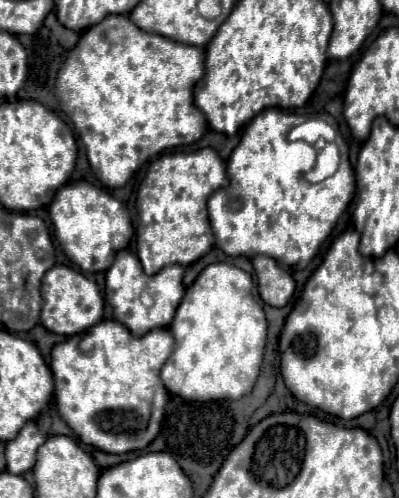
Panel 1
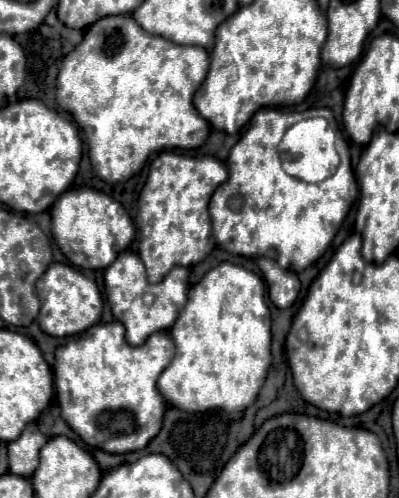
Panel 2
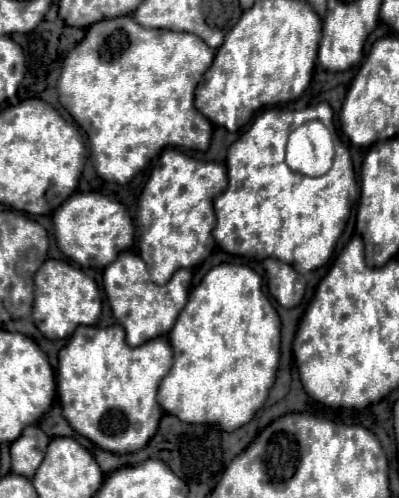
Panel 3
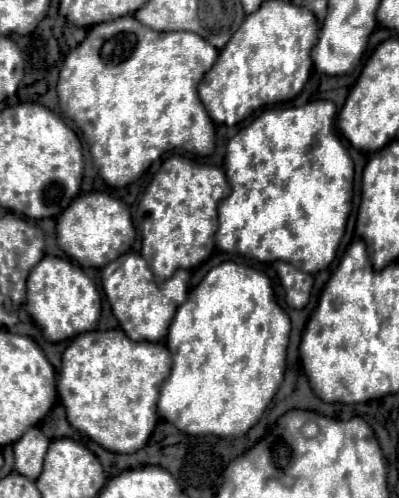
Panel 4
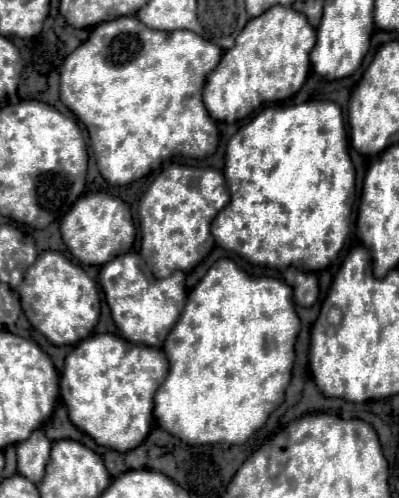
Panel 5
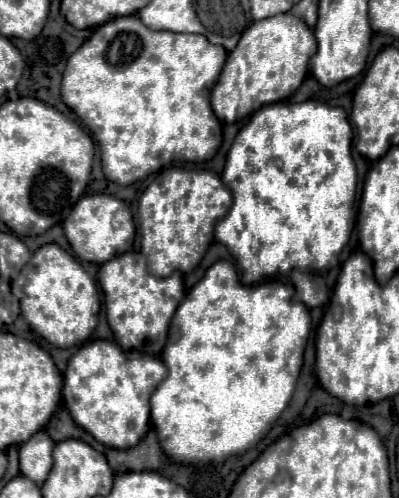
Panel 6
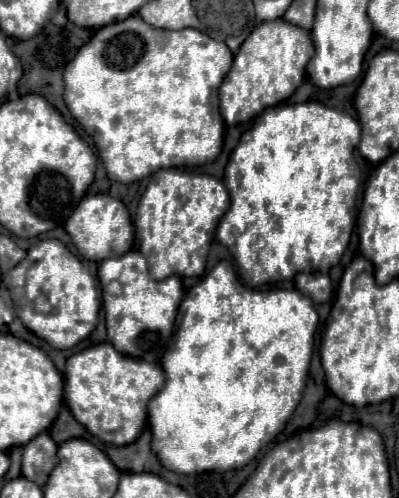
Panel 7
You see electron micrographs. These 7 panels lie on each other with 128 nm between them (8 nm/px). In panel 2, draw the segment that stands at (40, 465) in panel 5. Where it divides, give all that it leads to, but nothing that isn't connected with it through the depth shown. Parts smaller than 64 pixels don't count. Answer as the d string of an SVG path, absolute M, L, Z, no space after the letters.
M28 424L28 428L20 434L20 438L8 444L10 472L24 478L32 476L38 464L38 452L46 442L48 438L38 430L38 426Z

